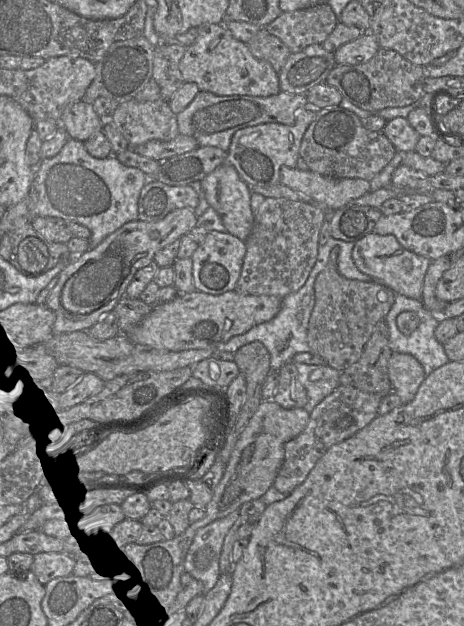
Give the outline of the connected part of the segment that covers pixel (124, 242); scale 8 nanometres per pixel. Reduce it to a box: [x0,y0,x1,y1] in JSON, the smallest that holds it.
[36,208,198,333]

